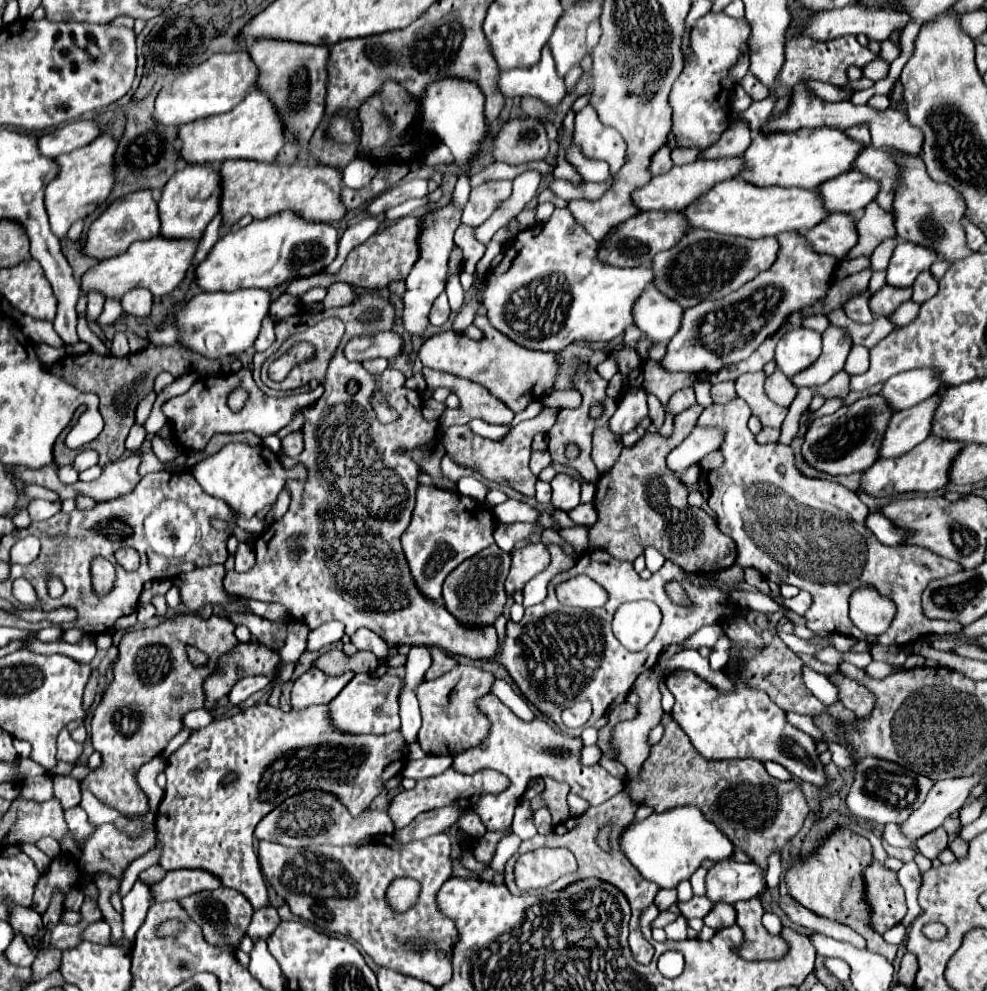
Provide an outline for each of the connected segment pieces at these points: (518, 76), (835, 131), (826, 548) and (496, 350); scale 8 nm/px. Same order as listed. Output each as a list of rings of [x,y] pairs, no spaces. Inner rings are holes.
[[[549,46],[541,50],[541,60],[531,68],[499,70],[497,88],[503,98],[527,94],[541,98],[549,106],[557,106],[557,102],[561,102],[567,92],[563,80],[557,76],[555,60],[551,56]]]
[[[831,126],[799,128],[785,134],[755,134],[749,150],[745,152],[745,174],[741,178],[757,186],[801,186],[815,190],[827,180],[833,180],[849,170],[865,146],[849,138],[843,130]]]
[[[733,398],[727,404],[721,406],[709,406],[703,410],[703,414],[697,418],[697,426],[705,428],[719,428],[723,430],[723,442],[719,446],[719,452],[723,454],[723,464],[719,468],[713,468],[707,472],[711,496],[709,496],[709,508],[717,516],[717,526],[723,530],[723,534],[731,536],[737,544],[737,564],[745,568],[759,570],[767,580],[775,584],[793,584],[801,590],[807,590],[813,596],[813,614],[805,614],[807,628],[811,632],[825,632],[825,634],[847,634],[857,640],[867,642],[891,642],[897,646],[905,646],[909,642],[917,642],[919,638],[927,634],[953,634],[963,630],[963,626],[957,626],[957,622],[945,622],[945,620],[931,620],[923,616],[921,610],[921,594],[927,588],[931,580],[951,576],[959,570],[963,570],[957,562],[947,560],[943,556],[937,556],[925,548],[915,546],[885,546],[873,538],[873,532],[865,526],[865,516],[869,514],[867,506],[859,500],[859,496],[845,486],[831,482],[831,480],[819,480],[809,478],[799,472],[795,466],[795,454],[793,448],[783,444],[757,444],[755,436],[749,432],[748,420],[752,415],[751,410],[741,398]],[[871,584],[881,590],[881,594],[889,594],[893,602],[897,604],[897,614],[893,618],[893,624],[889,630],[875,638],[859,632],[853,622],[849,622],[849,590],[853,586]]]
[[[477,316],[475,326],[485,334],[485,338],[479,342],[467,336],[453,334],[451,330],[427,338],[419,350],[421,364],[435,370],[457,374],[459,378],[467,378],[471,382],[485,386],[497,400],[501,400],[513,412],[521,412],[529,402],[539,400],[547,392],[547,388],[553,388],[553,380],[559,370],[555,354],[535,352],[517,346],[505,334],[495,330],[487,316]],[[503,392],[507,392],[507,402],[503,400]]]

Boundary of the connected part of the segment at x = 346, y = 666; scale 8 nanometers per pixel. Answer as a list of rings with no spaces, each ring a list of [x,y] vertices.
[[[329,650],[315,662],[315,666],[325,670],[327,674],[341,674],[345,670],[351,670],[349,662],[351,662],[351,658],[347,654],[343,654],[341,650]]]

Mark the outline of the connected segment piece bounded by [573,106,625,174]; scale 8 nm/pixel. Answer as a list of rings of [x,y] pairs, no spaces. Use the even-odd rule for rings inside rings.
[[[585,106],[575,116],[575,144],[581,148],[583,156],[591,160],[603,160],[609,164],[611,172],[619,172],[625,162],[625,142],[617,130],[605,126],[593,106]]]

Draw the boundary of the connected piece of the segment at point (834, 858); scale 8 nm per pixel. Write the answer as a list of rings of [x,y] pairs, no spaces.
[[[849,828],[837,830],[833,836],[829,836],[823,846],[817,848],[817,852],[807,858],[805,862],[795,864],[787,872],[787,888],[789,894],[807,910],[815,912],[817,916],[841,922],[851,926],[857,934],[861,934],[867,942],[867,950],[879,952],[885,956],[889,962],[895,960],[897,948],[893,944],[887,944],[879,932],[875,932],[869,924],[871,916],[871,906],[865,896],[865,880],[863,880],[863,870],[873,862],[873,848],[867,838],[851,832]]]

